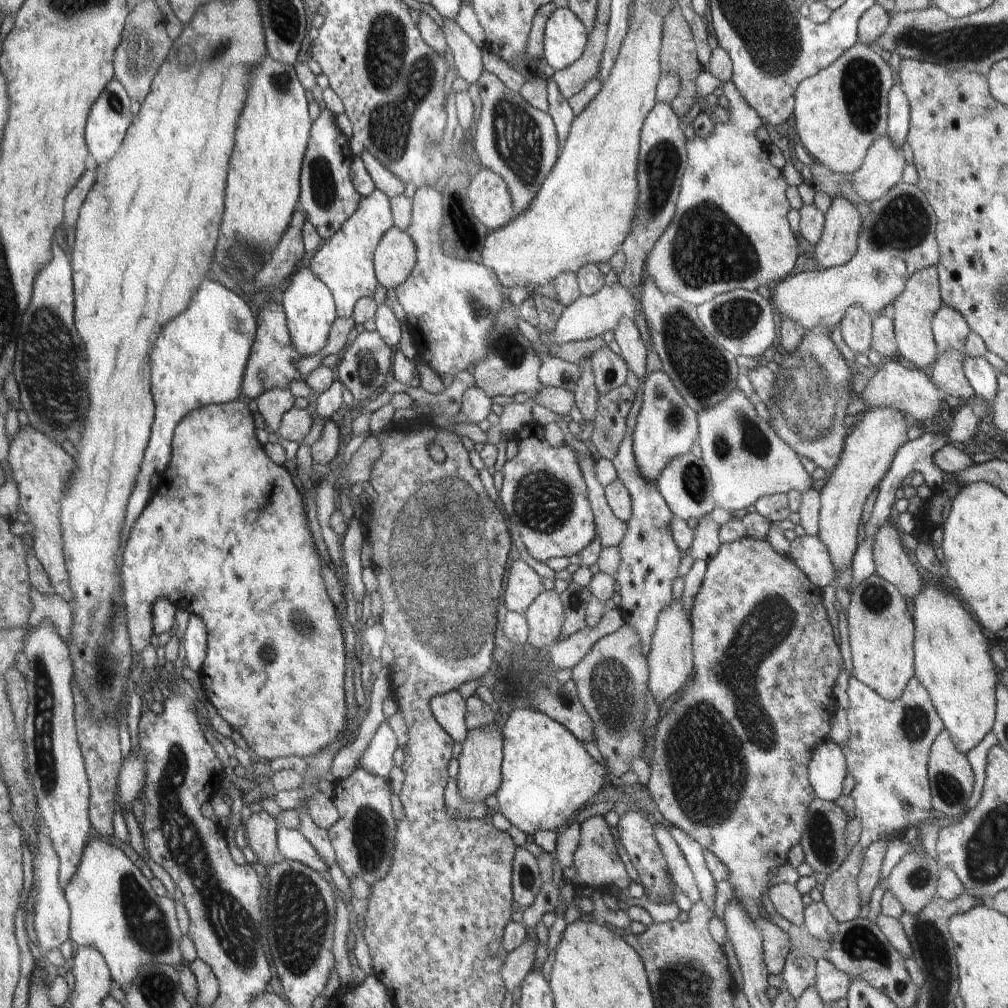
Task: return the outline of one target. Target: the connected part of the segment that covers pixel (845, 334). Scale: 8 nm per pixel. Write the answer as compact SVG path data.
M852 306L846 310L844 318L839 323L842 339L852 352L868 355L872 344L873 317L860 306Z

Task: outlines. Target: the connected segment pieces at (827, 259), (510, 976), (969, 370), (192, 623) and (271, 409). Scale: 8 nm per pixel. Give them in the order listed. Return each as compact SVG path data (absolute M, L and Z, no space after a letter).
M844 196L832 198L824 214L825 223L820 242L815 244L814 262L827 269L846 264L856 254L858 236L862 228L862 215L856 204Z
M531 932L514 952L507 954L504 966L500 970L500 976L504 980L506 991L512 992L514 988L520 987L526 975L533 970L538 940Z
M964 355L964 374L974 389L975 396L984 398L991 405L998 394L997 370L986 358Z
M190 614L183 641L184 654L190 670L200 674L207 655L206 625L200 615Z
M268 390L262 396L256 398L258 412L264 418L264 423L269 432L279 432L284 412L294 407L296 399L290 390Z

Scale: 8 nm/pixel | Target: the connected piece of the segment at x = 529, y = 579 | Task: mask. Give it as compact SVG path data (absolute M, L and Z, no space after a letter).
M517 559L510 564L508 584L504 592L505 610L525 615L528 606L545 591L542 577L524 560Z

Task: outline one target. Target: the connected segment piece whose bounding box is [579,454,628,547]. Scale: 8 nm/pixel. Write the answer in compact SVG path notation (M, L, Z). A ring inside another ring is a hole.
M579 454L580 470L582 471L586 486L587 497L593 512L596 534L602 546L616 546L624 540L628 526L624 521L616 518L608 506L604 488L594 474L594 460L588 454Z

